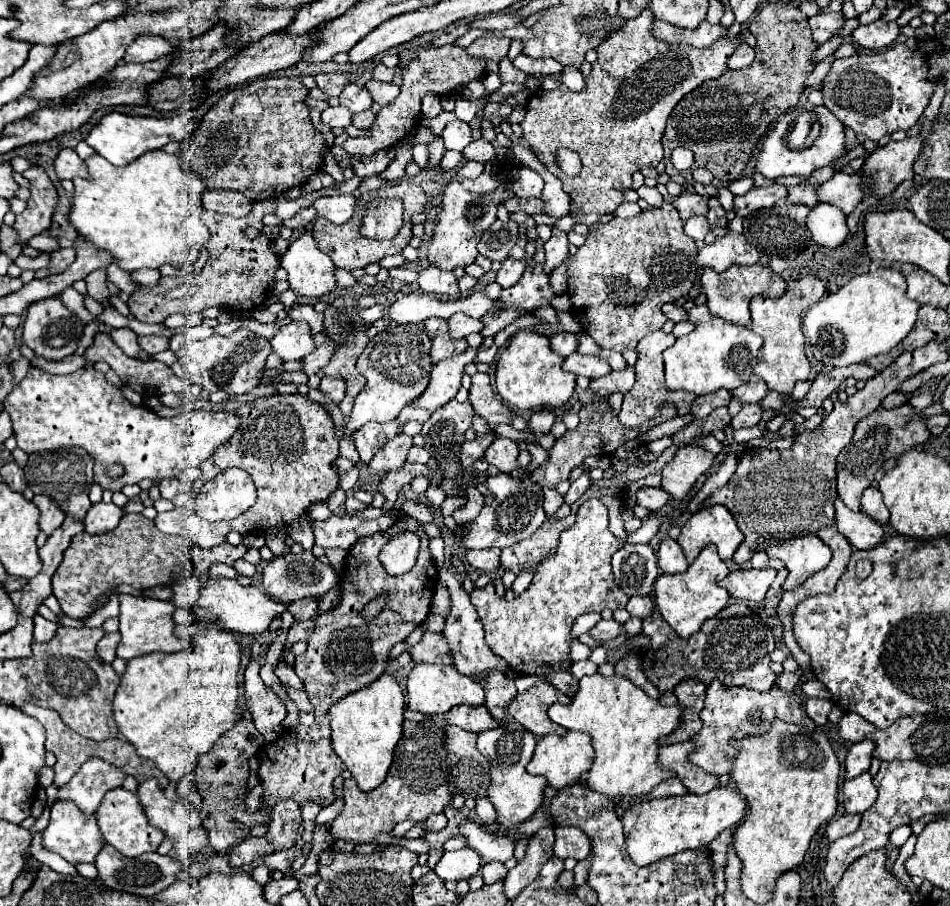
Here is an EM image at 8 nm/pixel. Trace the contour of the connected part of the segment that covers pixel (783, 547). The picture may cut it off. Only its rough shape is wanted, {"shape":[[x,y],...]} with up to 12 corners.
{"shape":[[815,534],[769,546],[789,576],[785,590],[825,568],[831,550]]}

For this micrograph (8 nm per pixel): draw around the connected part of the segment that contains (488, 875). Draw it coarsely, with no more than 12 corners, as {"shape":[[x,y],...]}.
{"shape":[[487,862],[481,868],[485,884],[505,878],[501,862]]}

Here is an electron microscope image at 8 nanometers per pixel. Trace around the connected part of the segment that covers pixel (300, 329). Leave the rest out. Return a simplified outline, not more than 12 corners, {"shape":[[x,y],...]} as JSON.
{"shape":[[289,322],[271,338],[281,360],[315,350],[307,322]]}

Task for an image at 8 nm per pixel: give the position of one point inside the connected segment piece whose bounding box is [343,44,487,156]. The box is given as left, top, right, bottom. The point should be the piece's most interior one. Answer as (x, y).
(443, 70)

